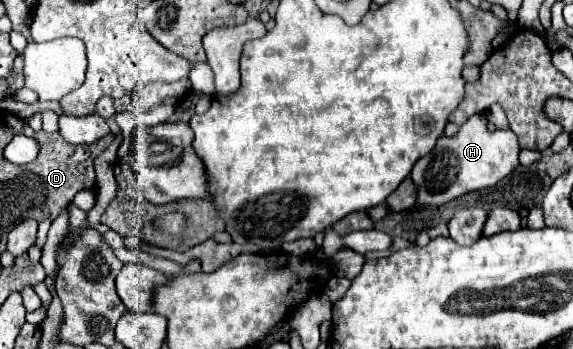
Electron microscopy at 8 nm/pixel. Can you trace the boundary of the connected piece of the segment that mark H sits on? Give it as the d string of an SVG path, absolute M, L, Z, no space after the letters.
M484 114L472 116L456 136L438 138L432 152L414 164L410 178L418 190L416 206L444 206L458 196L494 186L518 166L518 152L520 146L510 128L488 132Z

